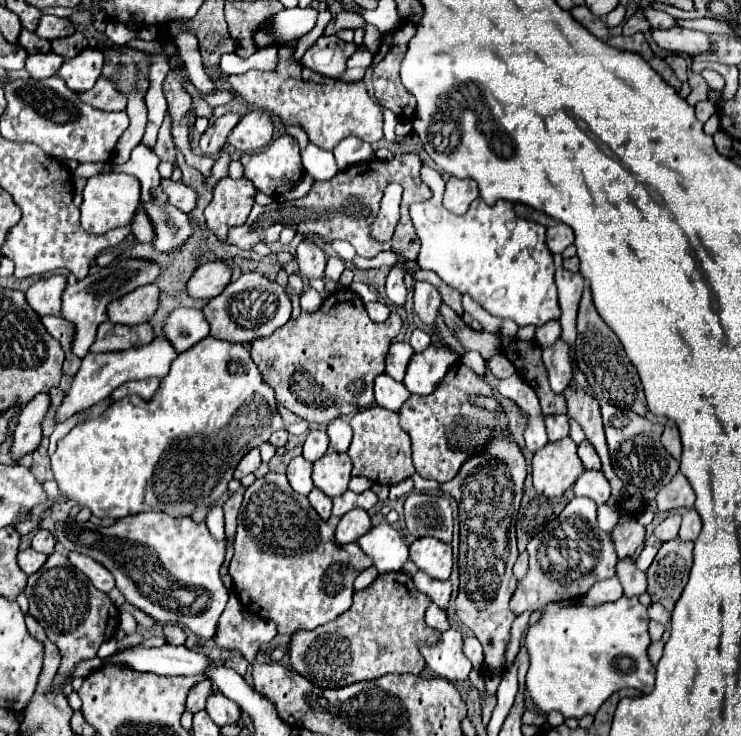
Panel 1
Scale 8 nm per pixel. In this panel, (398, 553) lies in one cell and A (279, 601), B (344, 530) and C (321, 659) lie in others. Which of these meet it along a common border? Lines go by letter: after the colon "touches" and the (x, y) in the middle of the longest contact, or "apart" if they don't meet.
A: touches (365, 552)
B: touches (364, 533)
C: touches (390, 572)

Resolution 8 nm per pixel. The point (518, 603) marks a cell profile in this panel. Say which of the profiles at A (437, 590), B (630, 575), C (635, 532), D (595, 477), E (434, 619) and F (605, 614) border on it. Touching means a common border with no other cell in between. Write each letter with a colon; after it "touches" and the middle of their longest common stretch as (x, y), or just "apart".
A: apart
B: touches (614, 567)
C: touches (614, 546)
D: touches (588, 497)
E: apart
F: touches (555, 602)

